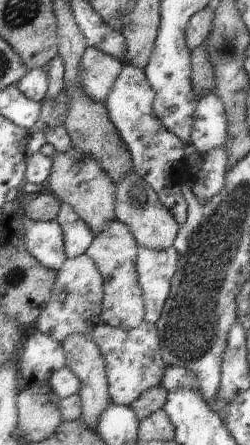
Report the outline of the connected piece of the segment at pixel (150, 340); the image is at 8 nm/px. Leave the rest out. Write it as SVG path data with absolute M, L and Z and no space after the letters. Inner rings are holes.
M146 321L134 330L124 330L108 325L98 325L89 335L97 344L107 366L108 394L110 400L130 406L143 392L157 387L163 380L166 363L161 355L157 328Z

